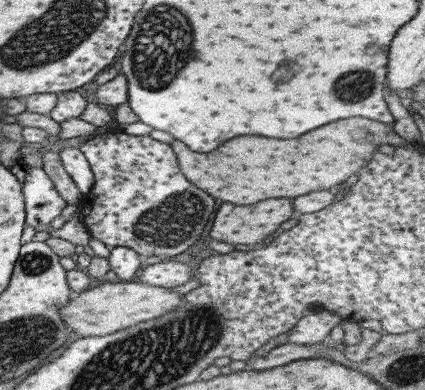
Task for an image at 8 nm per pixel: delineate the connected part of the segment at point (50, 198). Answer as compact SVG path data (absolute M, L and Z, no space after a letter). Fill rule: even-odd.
M25 167L25 179L22 185L24 193L24 209L26 209L26 225L32 225L35 230L44 229L51 224L54 218L66 205L64 199L54 190L52 181L45 175L42 168Z

